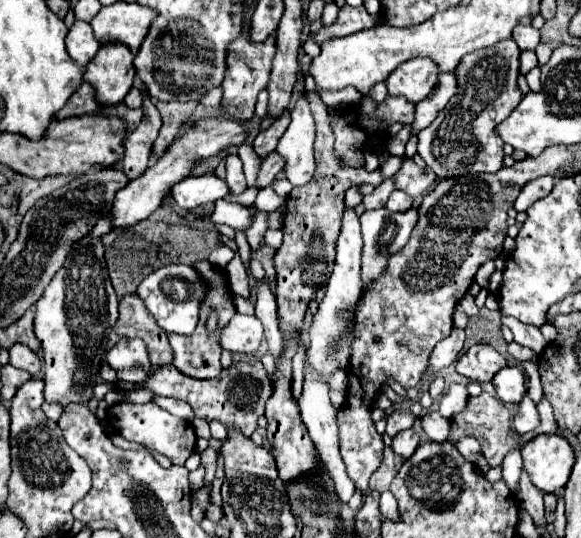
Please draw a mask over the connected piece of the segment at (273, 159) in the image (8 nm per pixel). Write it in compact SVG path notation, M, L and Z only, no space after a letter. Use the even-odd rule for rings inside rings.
M278 152L268 154L268 156L264 158L264 162L262 162L262 168L260 168L260 174L258 174L256 186L258 186L258 188L268 186L268 184L274 180L274 176L282 170L282 166L284 166L284 162L282 162L282 156L280 156Z

